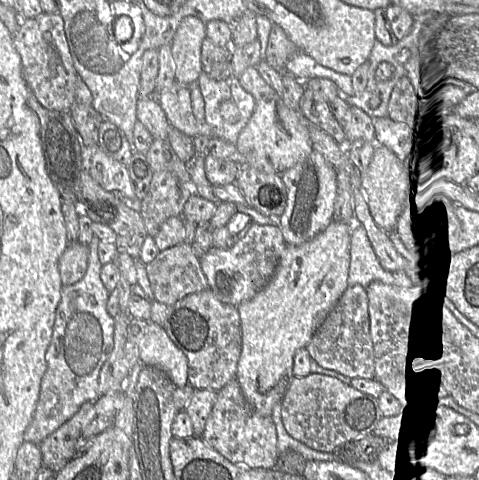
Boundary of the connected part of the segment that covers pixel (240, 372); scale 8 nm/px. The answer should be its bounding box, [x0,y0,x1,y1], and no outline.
[235,221,351,416]

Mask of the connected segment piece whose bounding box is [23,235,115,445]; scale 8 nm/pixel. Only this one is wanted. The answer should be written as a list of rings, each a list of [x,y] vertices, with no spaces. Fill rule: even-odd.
[[[94,235],[89,248],[84,276],[75,284],[62,286],[55,311],[52,336],[46,351],[46,371],[40,385],[33,419],[26,429],[24,442],[39,445],[79,410],[82,404],[100,396],[99,375],[114,346],[114,318],[107,312],[109,291],[104,287],[98,257],[100,240]]]

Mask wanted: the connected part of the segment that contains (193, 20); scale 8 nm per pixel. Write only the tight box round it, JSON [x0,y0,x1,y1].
[172,16,206,84]

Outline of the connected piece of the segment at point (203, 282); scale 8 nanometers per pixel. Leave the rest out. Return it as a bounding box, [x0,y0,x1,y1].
[145,243,208,306]

